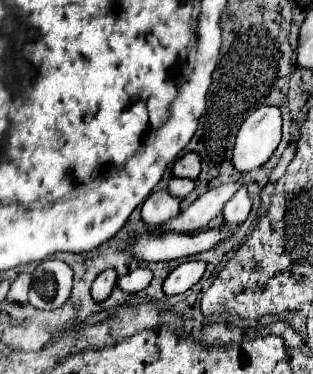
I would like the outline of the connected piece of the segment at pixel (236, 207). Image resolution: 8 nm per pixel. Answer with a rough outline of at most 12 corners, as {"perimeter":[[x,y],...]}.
{"perimeter":[[241,186],[225,204],[227,224],[243,224],[251,212],[253,200],[247,186]]}

